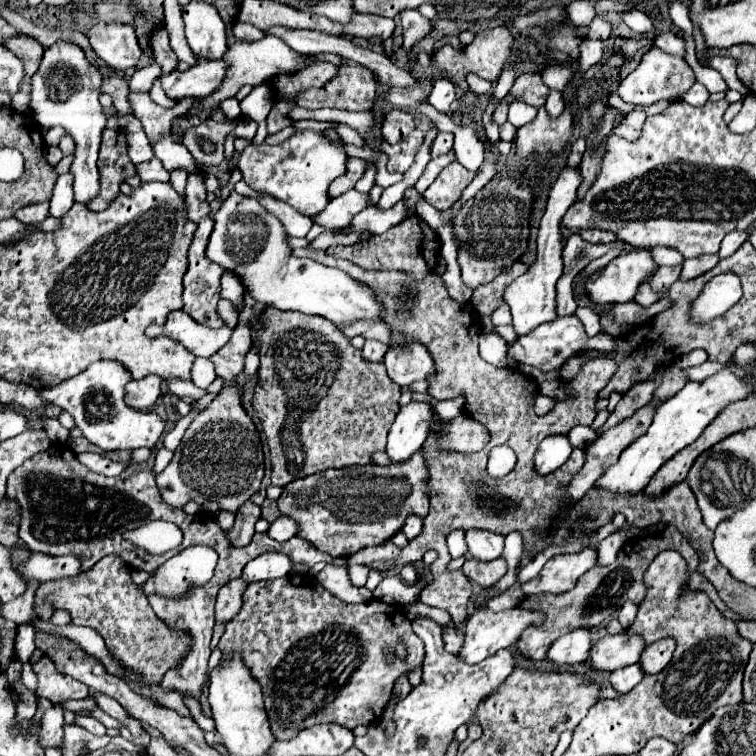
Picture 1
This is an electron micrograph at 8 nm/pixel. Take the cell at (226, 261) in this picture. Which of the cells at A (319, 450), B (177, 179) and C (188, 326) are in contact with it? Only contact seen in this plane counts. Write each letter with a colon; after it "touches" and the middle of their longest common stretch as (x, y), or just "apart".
A: touches (303, 313)
B: apart
C: apart

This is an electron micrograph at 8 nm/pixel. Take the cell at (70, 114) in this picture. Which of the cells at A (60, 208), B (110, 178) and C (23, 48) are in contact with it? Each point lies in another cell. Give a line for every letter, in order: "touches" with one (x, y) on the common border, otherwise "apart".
A: touches (72, 185)
B: touches (97, 167)
C: touches (37, 68)

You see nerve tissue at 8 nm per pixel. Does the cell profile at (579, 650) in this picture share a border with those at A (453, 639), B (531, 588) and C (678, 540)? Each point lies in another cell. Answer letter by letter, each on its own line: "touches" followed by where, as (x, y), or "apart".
A: apart
B: apart
C: touches (565, 634)

